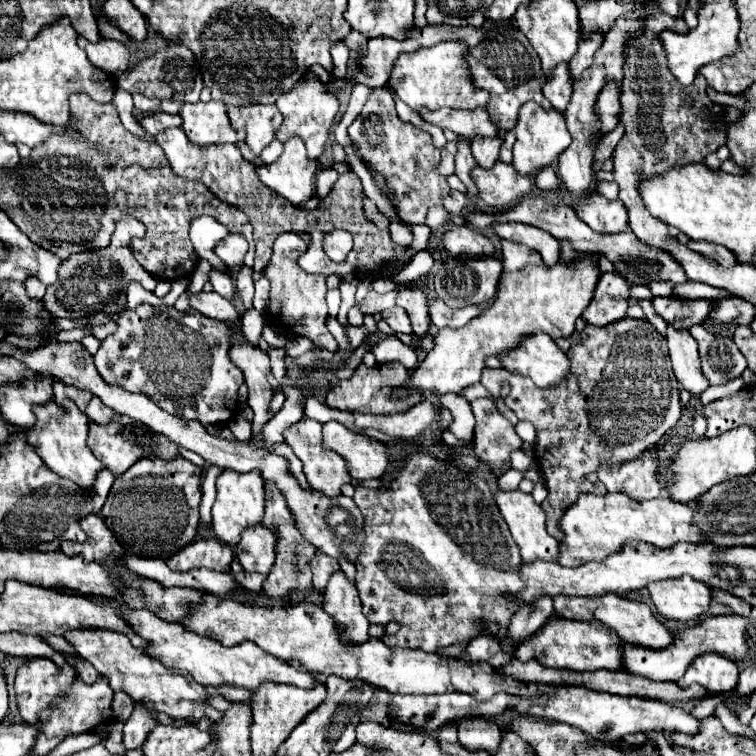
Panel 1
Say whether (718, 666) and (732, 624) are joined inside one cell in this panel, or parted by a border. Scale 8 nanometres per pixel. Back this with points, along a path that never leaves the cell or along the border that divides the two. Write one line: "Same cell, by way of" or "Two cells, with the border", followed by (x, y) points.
Two cells, with the border (677, 682), (686, 673), (688, 666), (702, 654), (716, 653), (741, 665)

